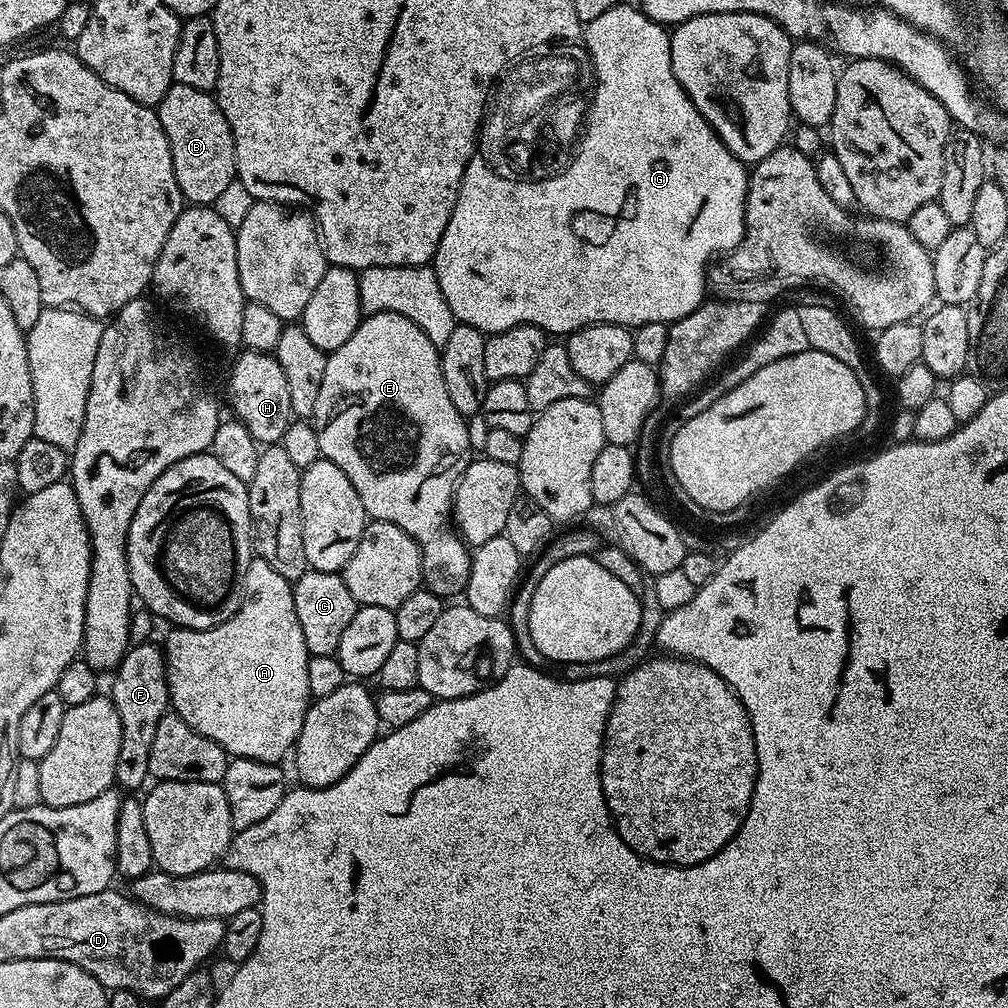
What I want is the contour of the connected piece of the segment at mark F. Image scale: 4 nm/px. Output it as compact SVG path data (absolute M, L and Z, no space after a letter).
M133 643L116 665L114 675L110 699L118 710L118 722L122 722L122 746L118 750L115 783L121 789L143 789L150 780L150 746L158 731L158 722L162 722L170 708L163 651L157 645L155 648L152 644Z

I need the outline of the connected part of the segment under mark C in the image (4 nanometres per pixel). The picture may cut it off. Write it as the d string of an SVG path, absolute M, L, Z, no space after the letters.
M306 571L292 584L292 593L294 610L298 610L298 622L302 626L302 638L306 638L309 656L335 656L338 641L358 607L354 594L346 590L343 575L338 572Z

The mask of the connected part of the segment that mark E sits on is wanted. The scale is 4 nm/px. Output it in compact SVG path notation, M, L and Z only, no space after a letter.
M374 312L365 315L361 319L358 330L354 330L354 334L350 334L346 346L338 346L338 350L328 353L326 375L322 377L322 390L318 390L318 406L314 406L314 414L311 419L314 421L314 427L318 434L321 457L334 462L334 466L338 466L338 470L342 470L342 474L346 474L346 478L350 478L350 486L354 486L354 490L358 490L358 498L362 498L362 506L368 511L369 517L382 522L394 522L398 526L402 526L402 530L406 530L406 534L410 534L416 539L424 559L427 591L445 598L451 598L455 592L456 595L463 593L470 574L472 557L469 545L465 544L450 527L450 513L456 484L460 480L460 475L466 470L473 449L467 437L467 419L462 414L458 414L454 402L450 402L450 394L446 390L446 378L442 378L438 345L430 342L430 338L426 338L426 334L422 334L418 325L410 322L410 318L406 318L402 314Z

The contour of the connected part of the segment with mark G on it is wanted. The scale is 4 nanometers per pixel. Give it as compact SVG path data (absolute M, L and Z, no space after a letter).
M618 2L613 8L606 10L606 14L601 14L586 25L584 44L592 60L594 91L586 123L575 149L576 157L573 155L569 159L566 171L542 182L504 184L496 180L496 176L492 176L492 170L485 170L484 164L470 165L460 183L450 222L438 242L434 267L438 286L442 286L442 294L446 298L446 306L450 306L456 321L474 326L474 330L479 332L491 334L510 330L510 326L533 324L553 337L564 338L585 324L635 326L646 322L662 322L671 325L675 320L686 318L705 302L704 279L708 272L710 276L708 259L715 252L727 254L744 241L744 207L748 197L749 169L737 156L730 154L730 150L726 150L716 131L706 122L706 118L702 118L694 102L684 93L678 78L674 78L670 62L669 29L665 25L654 23L639 7L631 8L624 2Z

